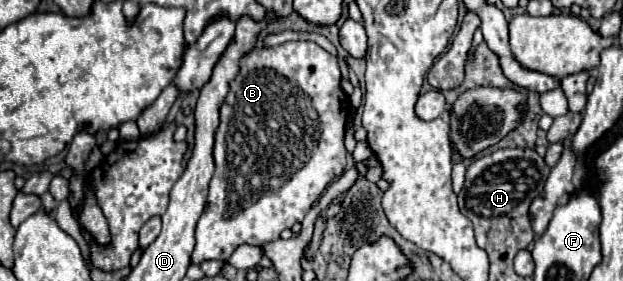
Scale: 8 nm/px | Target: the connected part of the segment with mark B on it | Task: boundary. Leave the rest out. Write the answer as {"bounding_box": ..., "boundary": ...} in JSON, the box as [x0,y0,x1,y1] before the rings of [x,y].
{"bounding_box":[191,41,351,263],"boundary":[[[289,41],[277,47],[253,47],[239,61],[239,73],[229,83],[229,93],[219,109],[221,123],[215,131],[215,173],[209,183],[209,197],[199,217],[195,237],[197,245],[191,263],[209,259],[227,261],[231,253],[247,243],[261,245],[279,239],[283,229],[301,223],[311,205],[345,171],[347,151],[343,145],[345,121],[351,109],[349,97],[339,87],[341,71],[337,57],[313,41]]]}

